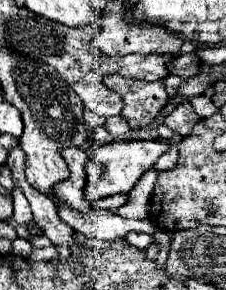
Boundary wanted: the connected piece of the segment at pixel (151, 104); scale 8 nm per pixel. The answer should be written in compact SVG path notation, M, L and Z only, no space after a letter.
M106 74L98 82L106 84L110 90L116 90L122 96L122 116L132 128L144 128L152 124L168 104L168 94L162 82L144 82L136 78L124 78L120 74Z

